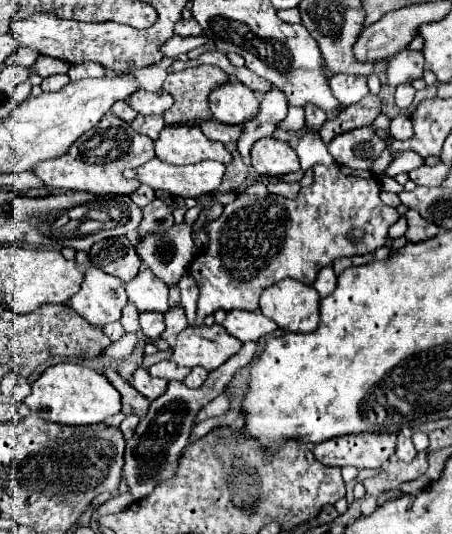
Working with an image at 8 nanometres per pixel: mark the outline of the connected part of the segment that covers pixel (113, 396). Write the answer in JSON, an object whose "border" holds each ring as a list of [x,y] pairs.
{"border":[[[57,363],[43,371],[33,383],[31,395],[25,399],[31,413],[41,415],[47,421],[65,425],[93,425],[121,411],[121,397],[117,389],[107,381],[103,373],[77,363]]]}

